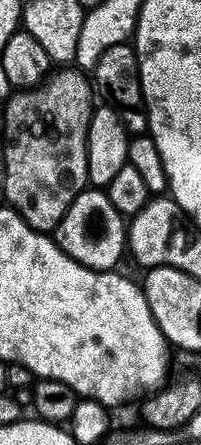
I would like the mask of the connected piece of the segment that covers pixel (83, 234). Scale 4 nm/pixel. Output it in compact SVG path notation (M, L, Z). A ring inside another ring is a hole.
M87 187L67 207L67 215L58 223L55 240L59 248L71 259L83 263L88 269L113 271L118 268L121 256L127 253L127 221L111 203L108 192L101 187Z

